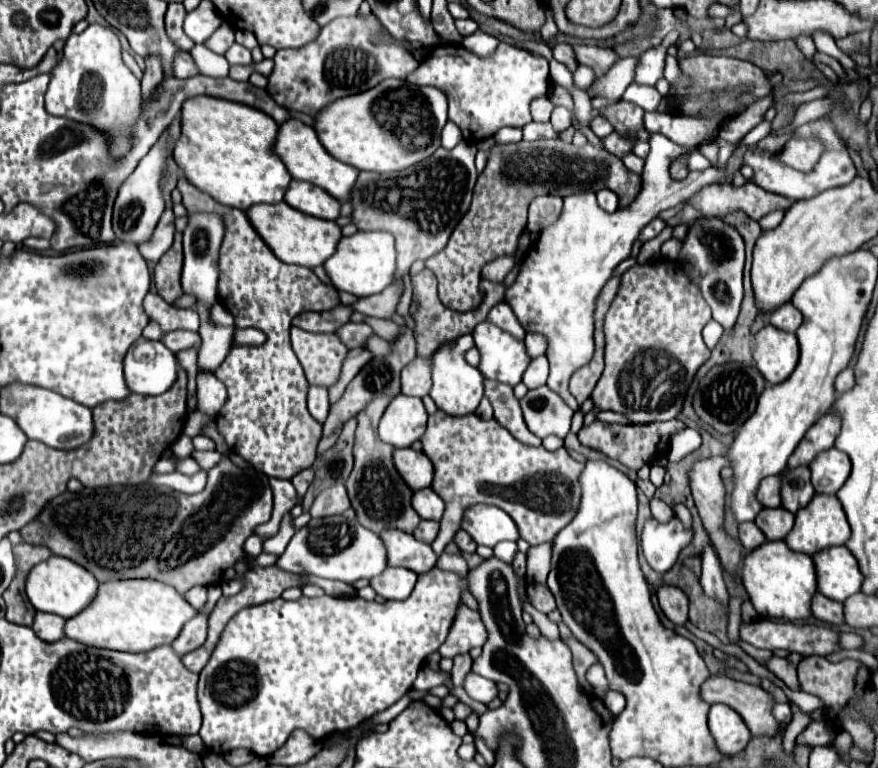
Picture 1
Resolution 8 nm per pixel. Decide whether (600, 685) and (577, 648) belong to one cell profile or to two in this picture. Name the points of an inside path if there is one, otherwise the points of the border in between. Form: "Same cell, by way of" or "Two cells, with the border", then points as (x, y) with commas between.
Two cells, with the border (592, 692), (592, 686), (589, 684), (589, 682), (587, 682), (585, 676), (587, 670), (591, 666), (593, 666), (593, 664), (598, 663)

